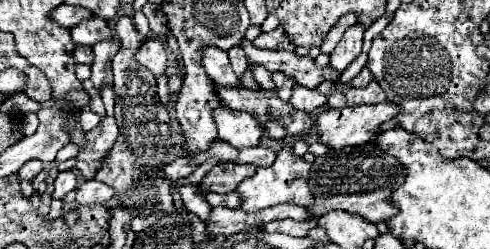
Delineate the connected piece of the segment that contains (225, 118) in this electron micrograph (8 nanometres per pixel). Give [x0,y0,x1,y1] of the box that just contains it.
[214,108,264,148]

